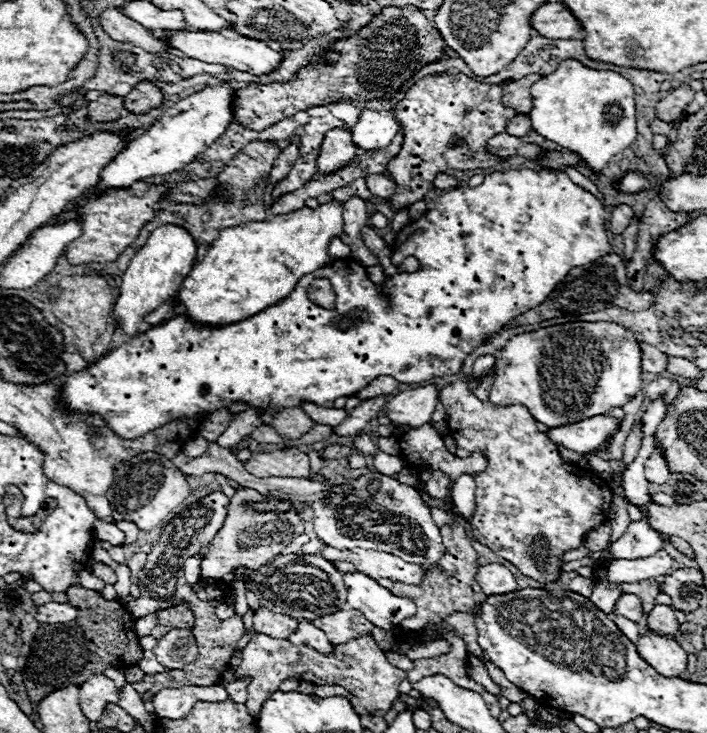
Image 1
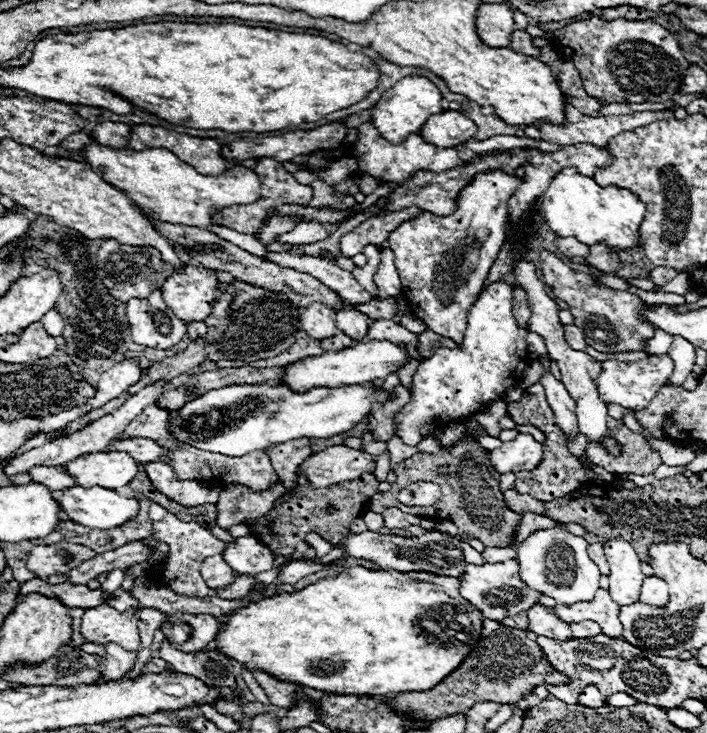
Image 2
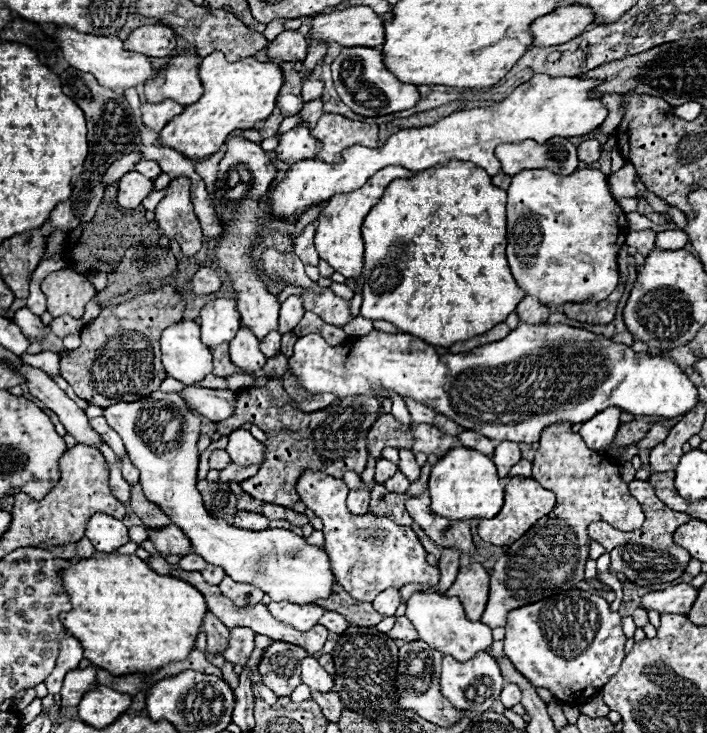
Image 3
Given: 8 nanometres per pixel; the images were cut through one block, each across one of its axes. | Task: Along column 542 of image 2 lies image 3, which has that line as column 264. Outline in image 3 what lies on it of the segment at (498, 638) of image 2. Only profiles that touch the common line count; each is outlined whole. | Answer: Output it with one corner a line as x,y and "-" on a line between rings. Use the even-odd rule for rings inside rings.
272,642
268,652
260,660
260,674
264,686
274,690
278,696
290,696
300,682
300,662
308,652
288,642

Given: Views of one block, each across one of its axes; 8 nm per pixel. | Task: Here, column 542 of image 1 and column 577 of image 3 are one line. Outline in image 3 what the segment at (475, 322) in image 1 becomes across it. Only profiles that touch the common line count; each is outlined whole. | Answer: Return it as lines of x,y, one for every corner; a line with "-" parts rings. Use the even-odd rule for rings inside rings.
522,170
520,174
512,176
512,184
508,188
508,246
506,246
506,256
512,268
512,276
516,278
518,286
526,290
528,296
538,298
546,306
562,306
564,302
584,302
584,300
600,300
606,298
618,284
618,250
622,248
626,236
628,236
628,220
622,208
616,204
616,200
610,194
608,188
608,176
602,174
600,170
576,170
570,176
558,176
548,170

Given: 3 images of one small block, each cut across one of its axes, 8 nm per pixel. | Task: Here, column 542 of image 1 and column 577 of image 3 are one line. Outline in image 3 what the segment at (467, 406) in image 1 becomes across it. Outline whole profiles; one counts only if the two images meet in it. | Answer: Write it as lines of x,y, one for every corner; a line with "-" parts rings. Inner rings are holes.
570,424
548,426
540,436
532,478
546,490
556,494
552,514
540,518
522,538
510,544
492,568
490,598
482,614
482,622
490,628
506,626
510,610
540,602
552,594
572,590
584,580
584,564
588,560
588,526
592,522
608,522
616,530
632,532
644,522
642,506
632,498
628,484
620,478
618,464
610,462
602,452
588,450
578,434
572,434

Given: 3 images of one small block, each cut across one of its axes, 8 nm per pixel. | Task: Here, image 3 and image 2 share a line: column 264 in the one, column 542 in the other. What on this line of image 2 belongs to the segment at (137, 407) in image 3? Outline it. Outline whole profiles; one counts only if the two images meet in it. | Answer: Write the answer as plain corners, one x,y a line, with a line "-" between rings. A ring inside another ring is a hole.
550,528
550,530
536,530
532,532
522,546
518,546
518,564
520,564
520,578
534,590
542,592
544,596
554,598
558,604
574,604
574,602
592,602
594,594
598,590
598,580
600,580
600,572
598,566
590,560
588,552
588,542
580,536
574,536
566,530
560,528

